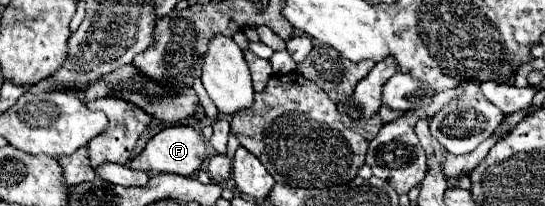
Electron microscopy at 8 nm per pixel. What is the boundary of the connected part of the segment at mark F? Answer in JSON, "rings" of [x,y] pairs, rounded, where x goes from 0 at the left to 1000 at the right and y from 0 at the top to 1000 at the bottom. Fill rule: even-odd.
{"rings":[[[305,617],[294,646],[286,646],[264,714],[264,733],[239,791],[242,820],[257,820],[257,830],[290,830],[290,840],[327,840],[338,859],[356,850],[371,791],[378,772],[378,704],[374,675],[363,636],[356,636],[352,617]]]}

